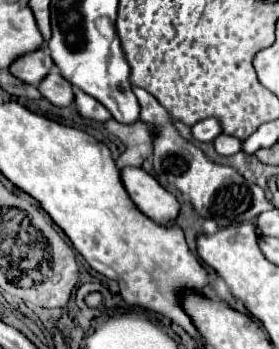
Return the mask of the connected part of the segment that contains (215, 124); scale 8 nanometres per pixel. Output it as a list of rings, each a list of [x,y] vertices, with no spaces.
[[[206,118],[206,120],[202,120],[202,122],[192,126],[192,138],[194,140],[212,142],[220,134],[222,134],[222,126],[220,126],[218,118]]]

